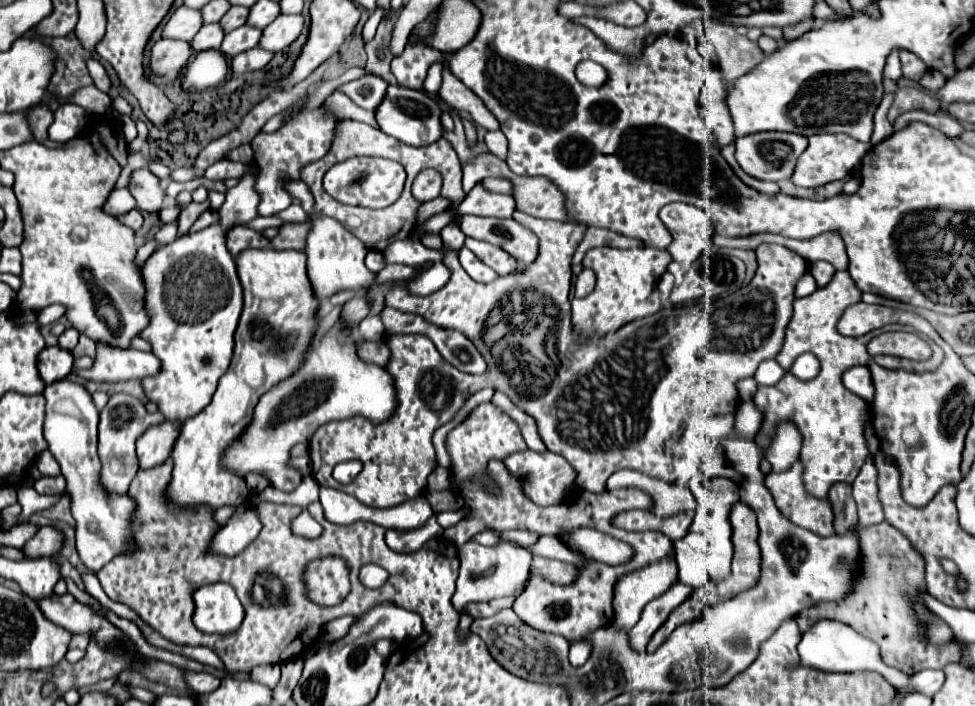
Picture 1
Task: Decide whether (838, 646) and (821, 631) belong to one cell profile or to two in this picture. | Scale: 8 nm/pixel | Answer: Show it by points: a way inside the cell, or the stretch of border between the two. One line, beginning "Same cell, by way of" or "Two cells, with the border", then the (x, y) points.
Same cell, by way of (832, 638)

